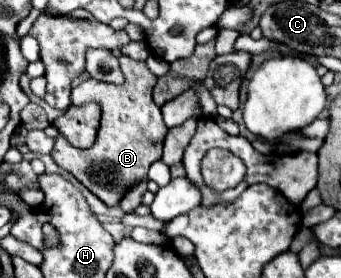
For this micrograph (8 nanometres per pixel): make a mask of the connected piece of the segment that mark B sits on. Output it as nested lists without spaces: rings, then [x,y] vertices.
[[[120,56],[120,66],[126,76],[126,82],[122,86],[90,78],[72,90],[74,104],[96,102],[102,108],[100,128],[94,146],[82,150],[72,146],[64,136],[56,136],[56,144],[52,150],[54,162],[60,168],[68,170],[108,206],[120,206],[122,198],[134,184],[148,180],[148,168],[152,162],[162,158],[162,142],[168,132],[162,120],[160,106],[152,102],[152,88],[156,84],[156,76],[148,70],[146,62]]]

